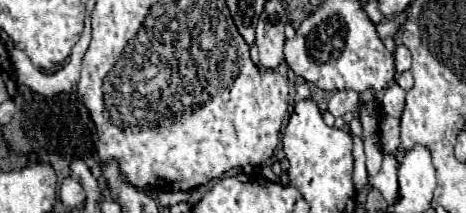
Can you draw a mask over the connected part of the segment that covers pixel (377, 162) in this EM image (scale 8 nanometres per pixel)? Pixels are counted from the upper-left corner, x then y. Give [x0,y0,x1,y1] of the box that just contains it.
[365,134,383,178]

